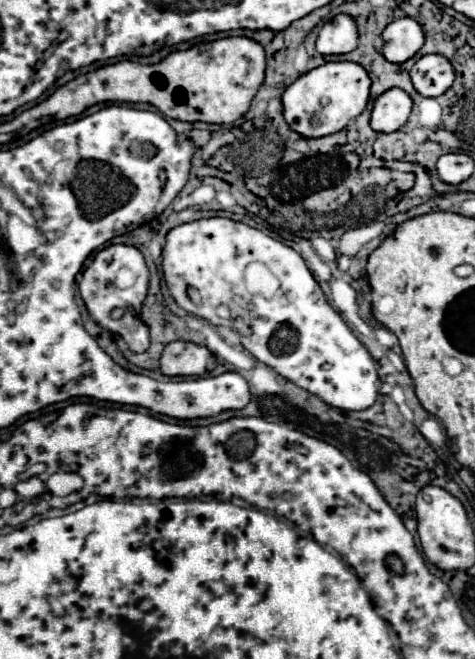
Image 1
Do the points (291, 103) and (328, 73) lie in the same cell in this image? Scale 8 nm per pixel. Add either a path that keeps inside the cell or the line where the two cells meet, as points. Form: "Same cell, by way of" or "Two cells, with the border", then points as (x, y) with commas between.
Same cell, by way of (304, 79)

